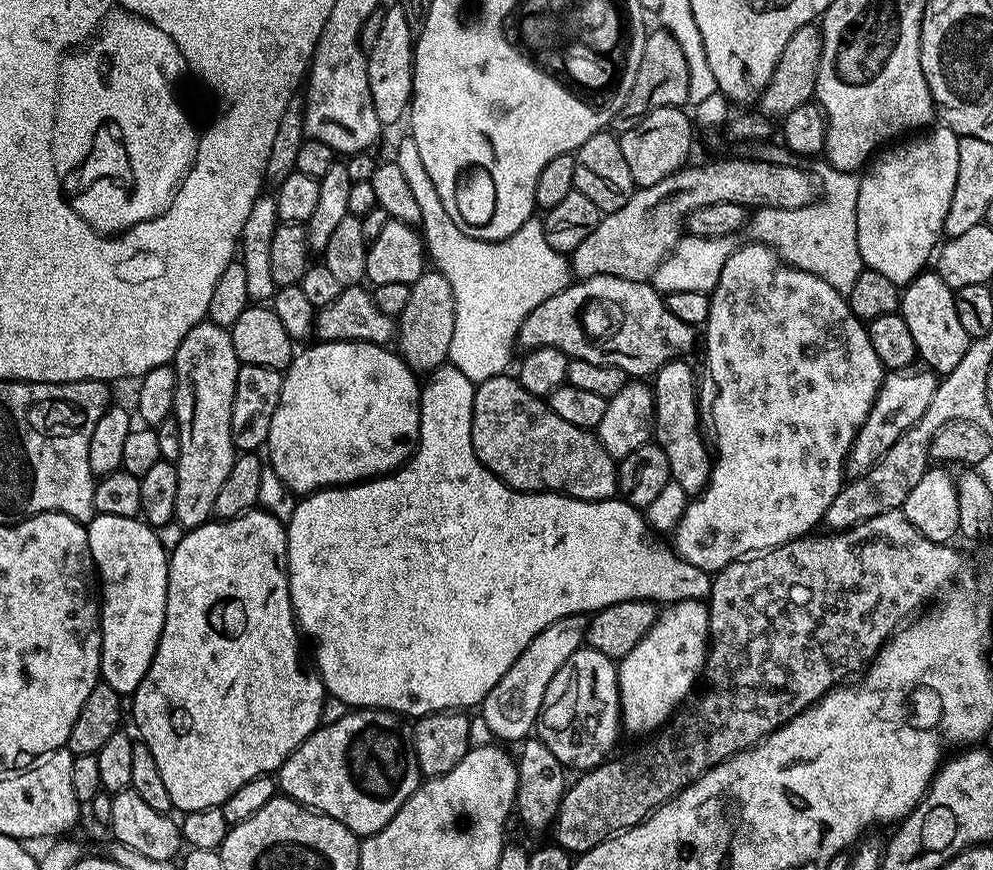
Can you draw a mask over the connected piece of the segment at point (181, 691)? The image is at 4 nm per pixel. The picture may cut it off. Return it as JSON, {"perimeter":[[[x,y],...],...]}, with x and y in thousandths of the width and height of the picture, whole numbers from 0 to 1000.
{"perimeter":[[[255,586],[237,593],[235,598],[215,597],[198,607],[188,608],[178,630],[169,640],[169,682],[167,683],[167,710],[163,720],[161,737],[151,770],[147,779],[132,797],[133,823],[137,826],[137,837],[141,840],[140,849],[155,867],[159,876],[159,890],[163,890],[163,900],[171,913],[171,922],[178,934],[221,929],[240,908],[261,892],[281,889],[282,883],[312,848],[312,844],[323,836],[326,826],[326,806],[328,792],[326,782],[317,767],[306,764],[302,755],[303,723],[298,716],[298,702],[294,700],[292,674],[290,672],[290,614],[287,603],[273,589]]]}

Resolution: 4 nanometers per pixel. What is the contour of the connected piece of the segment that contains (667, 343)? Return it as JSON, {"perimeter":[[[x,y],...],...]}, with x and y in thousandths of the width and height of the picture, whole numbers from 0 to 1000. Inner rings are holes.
{"perimeter":[[[592,317],[550,343],[542,356],[534,356],[524,376],[522,395],[528,402],[556,398],[577,414],[622,421],[633,433],[653,434],[676,414],[692,410],[701,395],[701,382],[698,374],[675,361],[670,341],[656,325]]]}

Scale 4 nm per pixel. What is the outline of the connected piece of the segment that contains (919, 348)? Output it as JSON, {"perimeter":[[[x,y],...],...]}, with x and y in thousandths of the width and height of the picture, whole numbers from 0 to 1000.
{"perimeter":[[[932,310],[925,317],[921,317],[918,323],[909,332],[906,341],[905,363],[916,375],[916,384],[920,389],[923,410],[928,415],[930,422],[944,430],[954,430],[973,411],[973,402],[977,394],[977,387],[973,379],[969,379],[969,370],[965,367],[965,356],[963,355],[963,338],[960,331],[947,318],[946,313],[942,310]]]}

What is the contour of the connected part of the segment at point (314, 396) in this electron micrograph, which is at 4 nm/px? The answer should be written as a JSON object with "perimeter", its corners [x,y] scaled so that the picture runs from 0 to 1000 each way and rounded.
{"perimeter":[[[328,391],[315,394],[315,397],[315,400],[310,400],[307,405],[299,403],[295,408],[293,418],[285,429],[286,438],[280,471],[276,471],[276,480],[272,485],[272,499],[268,511],[269,532],[276,540],[278,548],[282,551],[283,557],[294,568],[299,568],[298,566],[313,568],[328,561],[362,556],[398,543],[414,525],[423,508],[423,447],[425,441],[424,438],[419,438],[422,437],[420,429],[416,428],[410,416],[394,399],[386,395],[370,395],[364,391]]]}

